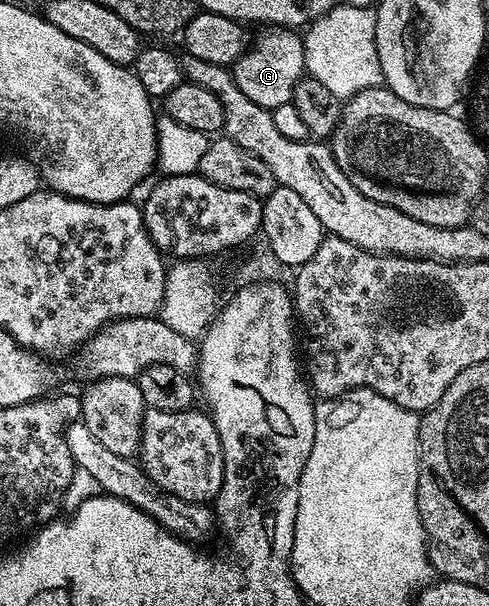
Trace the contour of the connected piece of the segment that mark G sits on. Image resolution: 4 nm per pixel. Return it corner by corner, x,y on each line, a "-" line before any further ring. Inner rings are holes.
269,27
260,37
251,41
247,52
242,53
231,65
234,82
242,89
242,94
250,98
250,102
258,102
258,106
274,109
283,104
292,103
294,86
299,80
305,79
306,54
304,53
304,38
299,31

